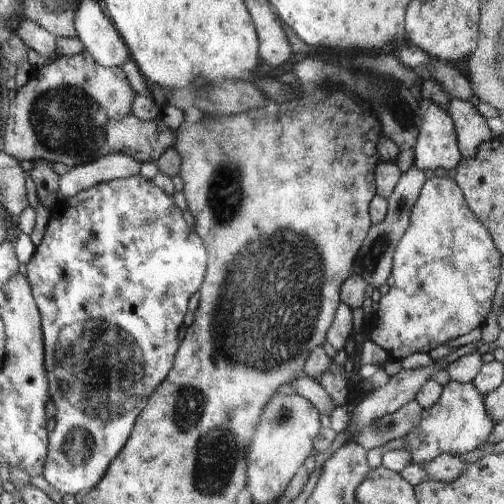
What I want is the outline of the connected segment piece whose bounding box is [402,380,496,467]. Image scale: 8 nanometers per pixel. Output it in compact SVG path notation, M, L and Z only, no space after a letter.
M451 380L443 386L438 402L423 409L420 422L405 436L402 449L410 453L410 464L423 467L440 455L459 455L482 448L484 442L490 441L495 426L496 423L487 412L484 396L475 384Z

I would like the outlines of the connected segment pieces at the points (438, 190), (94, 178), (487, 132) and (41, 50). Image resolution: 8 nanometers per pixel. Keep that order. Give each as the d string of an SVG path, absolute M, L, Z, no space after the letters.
M436 175L427 179L413 206L408 228L396 245L391 272L394 286L381 296L379 310L374 314L376 326L370 340L383 348L390 357L402 360L406 352L429 353L452 338L480 328L492 308L500 266L502 258L491 232L469 208L458 182Z
M114 152L92 163L61 169L58 200L70 198L100 183L138 175L140 165L132 157Z
M451 97L447 110L458 133L462 158L472 158L483 142L494 138L487 119L478 112L475 100L465 101Z
M26 18L18 20L15 27L17 35L28 49L32 48L38 54L42 54L42 56L46 56L49 59L55 57L55 36L48 32L48 29Z

